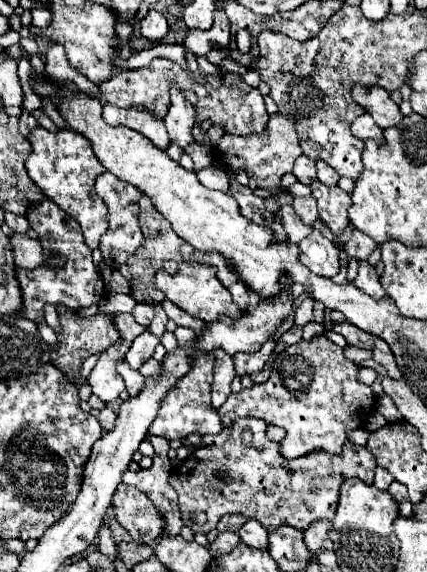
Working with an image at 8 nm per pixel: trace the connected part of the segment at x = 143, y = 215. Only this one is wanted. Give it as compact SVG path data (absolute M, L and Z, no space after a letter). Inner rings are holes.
M142 195L140 197L140 227L142 227L142 233L144 233L144 241L140 243L140 247L136 249L136 253L128 259L128 269L134 277L134 287L132 287L132 297L142 303L146 299L142 299L142 295L148 295L150 301L156 301L160 303L162 301L162 293L156 289L156 283L154 283L154 275L158 271L166 271L166 273L176 273L178 271L178 265L182 263L182 253L180 253L180 245L184 243L172 229L172 225L168 223L168 219L164 219L156 207L152 205L150 197L148 195Z

